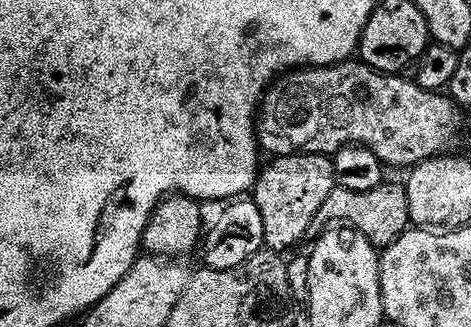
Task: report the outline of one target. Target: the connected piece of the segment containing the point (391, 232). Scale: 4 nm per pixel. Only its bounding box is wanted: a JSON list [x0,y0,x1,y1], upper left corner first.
[313,182,411,250]

